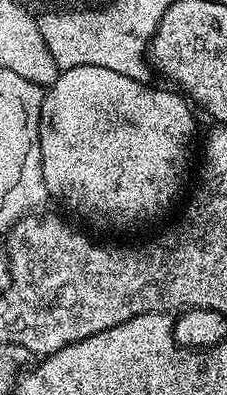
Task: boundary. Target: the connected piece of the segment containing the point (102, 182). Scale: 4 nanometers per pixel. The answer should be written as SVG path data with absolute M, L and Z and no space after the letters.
M75 65L61 71L57 80L47 87L45 100L41 106L39 121L39 149L43 165L43 181L50 196L58 199L69 211L82 215L85 219L98 219L101 223L141 223L144 219L157 219L177 199L181 191L181 178L189 167L189 150L193 147L193 134L197 131L197 119L193 116L194 108L184 94L176 90L164 91L161 87L148 87L145 81L123 77L123 73L114 73L103 69L103 65Z

